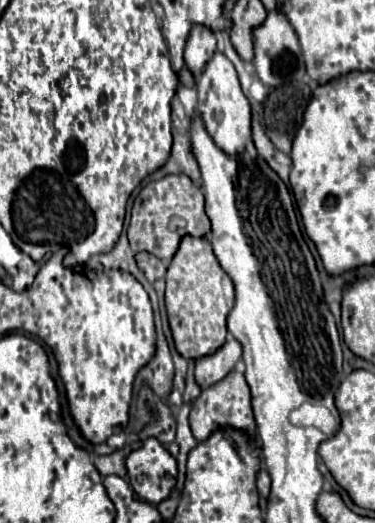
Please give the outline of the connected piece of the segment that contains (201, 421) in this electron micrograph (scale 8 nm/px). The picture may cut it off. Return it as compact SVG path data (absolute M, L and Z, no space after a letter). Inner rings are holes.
M231 371L225 379L221 379L221 383L215 383L213 387L203 389L199 399L193 403L189 421L191 421L191 431L199 443L205 441L215 429L227 427L227 425L231 425L235 429L245 429L245 431L249 431L251 437L255 437L255 419L253 419L253 411L251 411L251 395L249 395L249 385L247 385L243 373Z

